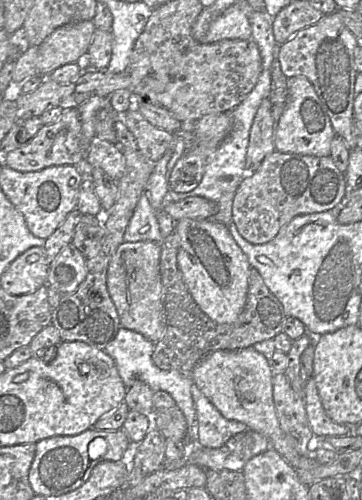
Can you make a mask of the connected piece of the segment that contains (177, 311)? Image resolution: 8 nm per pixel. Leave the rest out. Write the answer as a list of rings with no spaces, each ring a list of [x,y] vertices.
[[[175,230],[161,243],[159,271],[163,289],[166,329],[161,340],[155,342],[152,360],[162,370],[177,370],[191,375],[195,365],[206,355],[217,350],[238,350],[253,347],[256,343],[274,339],[283,331],[287,316],[280,301],[265,285],[257,270],[251,267],[244,309],[230,324],[211,320],[189,293],[177,264],[180,238]]]

